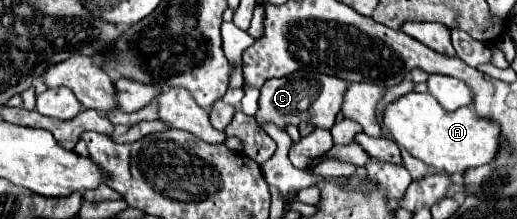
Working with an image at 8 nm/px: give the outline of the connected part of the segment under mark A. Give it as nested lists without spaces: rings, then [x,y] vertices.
[[[411,92],[391,106],[387,106],[383,124],[395,138],[395,142],[405,148],[417,160],[445,170],[447,174],[465,174],[465,170],[483,166],[495,158],[499,152],[499,124],[475,114],[473,108],[459,108],[447,112],[431,94]]]

